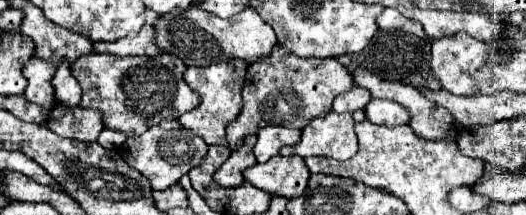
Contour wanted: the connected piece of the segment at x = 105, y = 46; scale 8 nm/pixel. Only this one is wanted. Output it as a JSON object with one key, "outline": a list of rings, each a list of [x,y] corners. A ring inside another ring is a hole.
{"outline":[[[145,23],[143,29],[137,35],[123,37],[113,43],[93,43],[93,53],[111,53],[117,57],[129,57],[129,55],[147,55],[155,57],[161,55],[163,49],[155,43],[155,25]]]}

